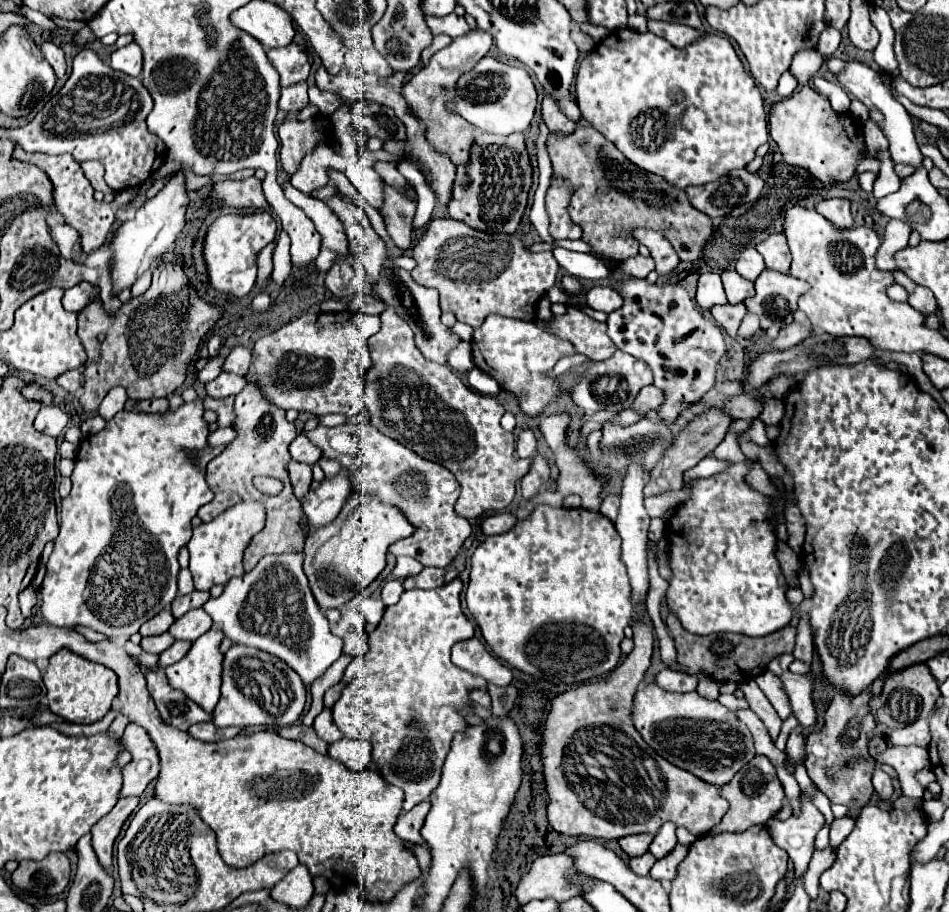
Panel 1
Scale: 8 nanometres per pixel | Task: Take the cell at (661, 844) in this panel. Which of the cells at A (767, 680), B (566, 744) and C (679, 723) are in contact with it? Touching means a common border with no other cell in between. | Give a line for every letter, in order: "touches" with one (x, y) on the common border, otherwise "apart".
A: apart
B: touches (665, 822)
C: apart

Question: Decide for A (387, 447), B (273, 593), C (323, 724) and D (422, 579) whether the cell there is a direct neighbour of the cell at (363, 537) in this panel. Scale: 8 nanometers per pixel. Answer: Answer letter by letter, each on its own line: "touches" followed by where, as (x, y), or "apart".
A: touches (395, 506)
B: touches (309, 584)
C: apart
D: apart

